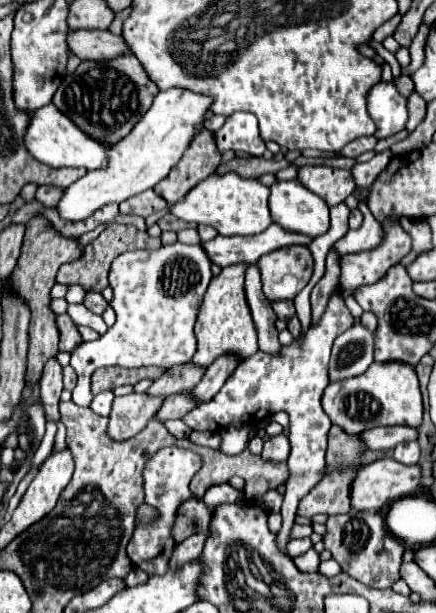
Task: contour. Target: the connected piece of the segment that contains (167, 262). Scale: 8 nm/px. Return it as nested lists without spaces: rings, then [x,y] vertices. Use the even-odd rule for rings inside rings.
[[[163,245],[157,251],[127,251],[119,255],[109,271],[109,283],[113,287],[113,301],[111,307],[117,313],[117,321],[113,327],[107,329],[103,337],[97,341],[81,343],[71,351],[71,367],[79,375],[77,387],[73,389],[73,401],[79,407],[91,405],[91,375],[105,365],[119,365],[119,367],[163,367],[169,369],[177,363],[187,363],[195,355],[197,339],[193,335],[193,325],[197,319],[199,303],[203,299],[203,293],[211,281],[211,261],[207,259],[201,245]]]

